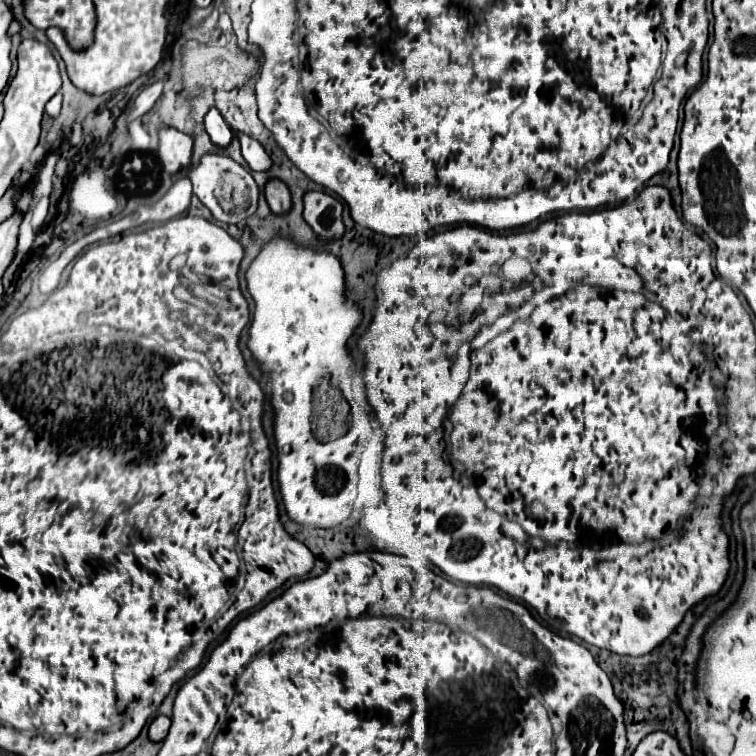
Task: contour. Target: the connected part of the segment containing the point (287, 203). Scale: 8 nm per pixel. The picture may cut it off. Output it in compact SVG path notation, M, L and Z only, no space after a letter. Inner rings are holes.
M269 179L263 193L273 213L287 213L291 209L291 195L281 179Z

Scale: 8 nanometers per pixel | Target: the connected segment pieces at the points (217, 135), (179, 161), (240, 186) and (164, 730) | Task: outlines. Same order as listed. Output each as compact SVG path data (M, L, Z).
M211 107L205 117L203 117L203 125L205 125L205 131L209 133L211 141L219 147L227 147L233 139L233 133L229 129L229 125L225 123L225 119L221 117L221 113L217 111L217 107Z
M161 125L157 133L159 133L159 157L161 163L165 163L167 171L177 173L183 167L187 167L191 161L193 139L187 133L167 125Z
M219 153L201 155L199 163L187 169L187 177L193 183L193 193L221 223L239 223L257 211L257 197L259 197L257 183L253 181L247 169L243 169L227 155L219 155Z
M157 715L149 727L149 739L151 741L163 741L169 733L169 727L171 727L171 719L165 715Z

